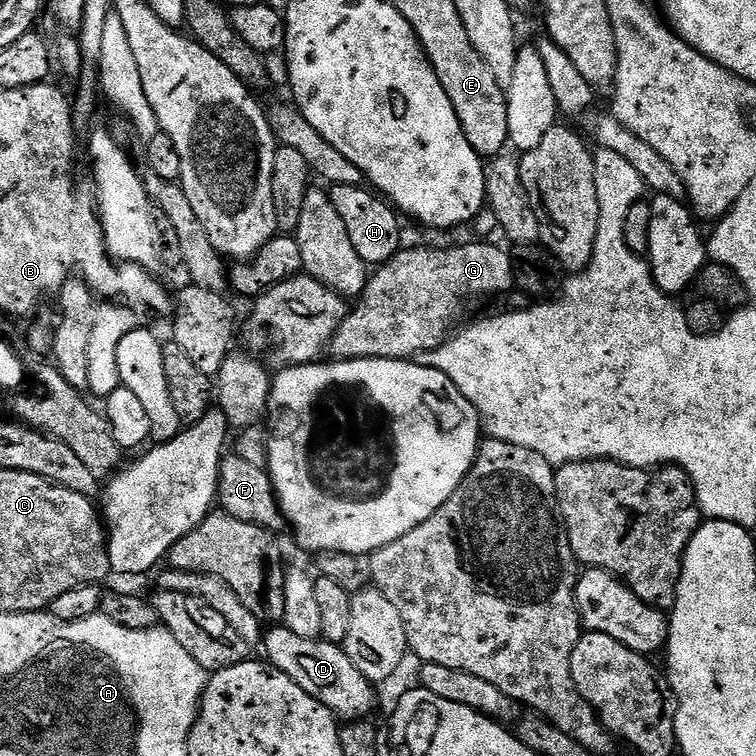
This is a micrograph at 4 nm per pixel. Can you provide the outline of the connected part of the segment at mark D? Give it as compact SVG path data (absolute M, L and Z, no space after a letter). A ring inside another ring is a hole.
M272 626L263 633L263 648L267 663L274 664L278 670L286 673L295 684L302 686L302 690L306 690L306 694L322 702L330 711L335 712L337 717L348 722L359 721L367 717L367 712L375 706L373 681L366 679L362 670L358 670L358 666L350 662L341 645L331 644L323 638L301 638L299 634L294 634L294 630Z

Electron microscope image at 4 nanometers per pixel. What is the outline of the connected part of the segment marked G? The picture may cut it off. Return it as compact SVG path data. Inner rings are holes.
M460 244L457 248L408 248L397 252L393 260L388 260L385 264L379 265L369 275L368 284L364 287L364 291L360 293L358 299L355 301L354 307L345 316L344 320L338 326L338 330L332 336L330 345L330 352L337 360L357 360L360 356L366 358L382 358L383 360L412 360L417 354L421 352L428 352L432 348L443 344L445 340L449 339L450 333L453 331L452 323L460 316L460 307L463 306L467 300L476 300L479 296L500 296L503 292L511 293L514 288L514 260L511 255L508 256L496 244Z

